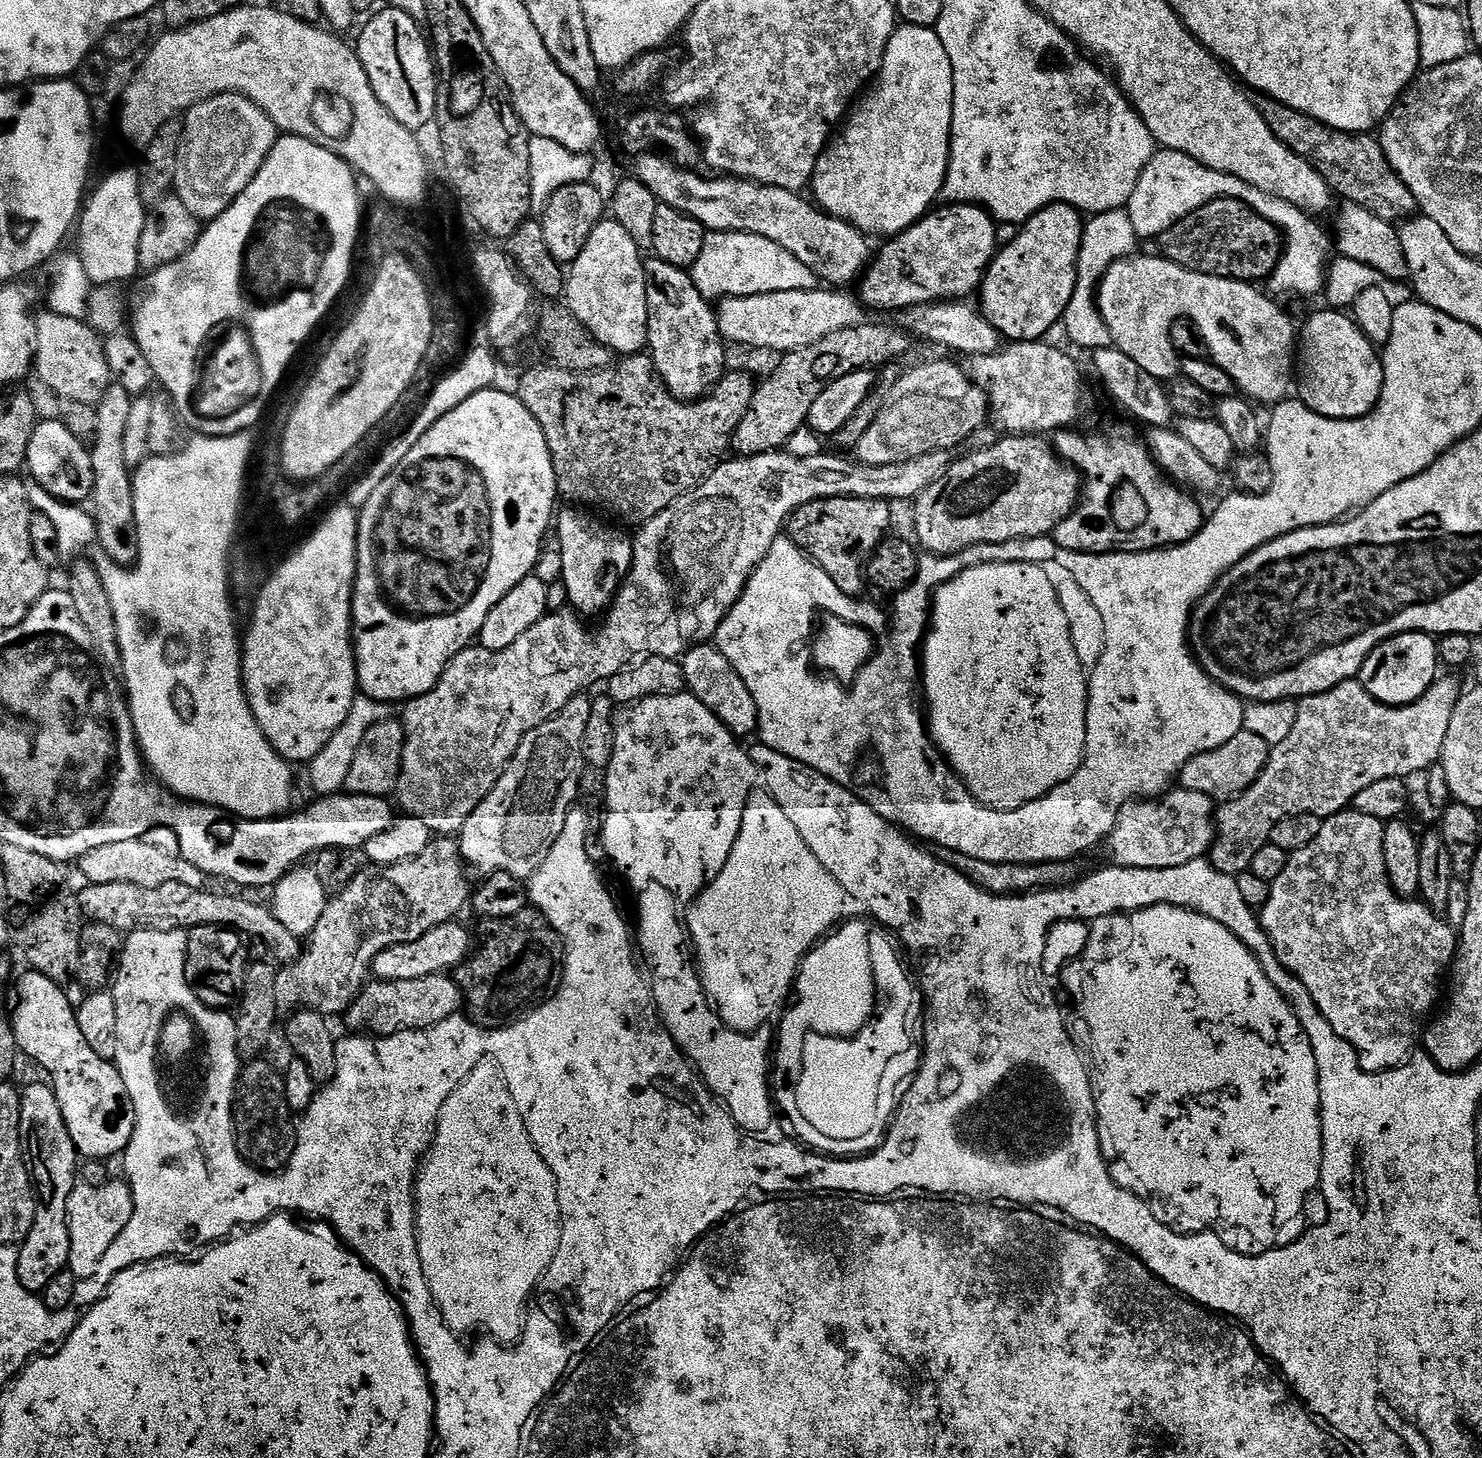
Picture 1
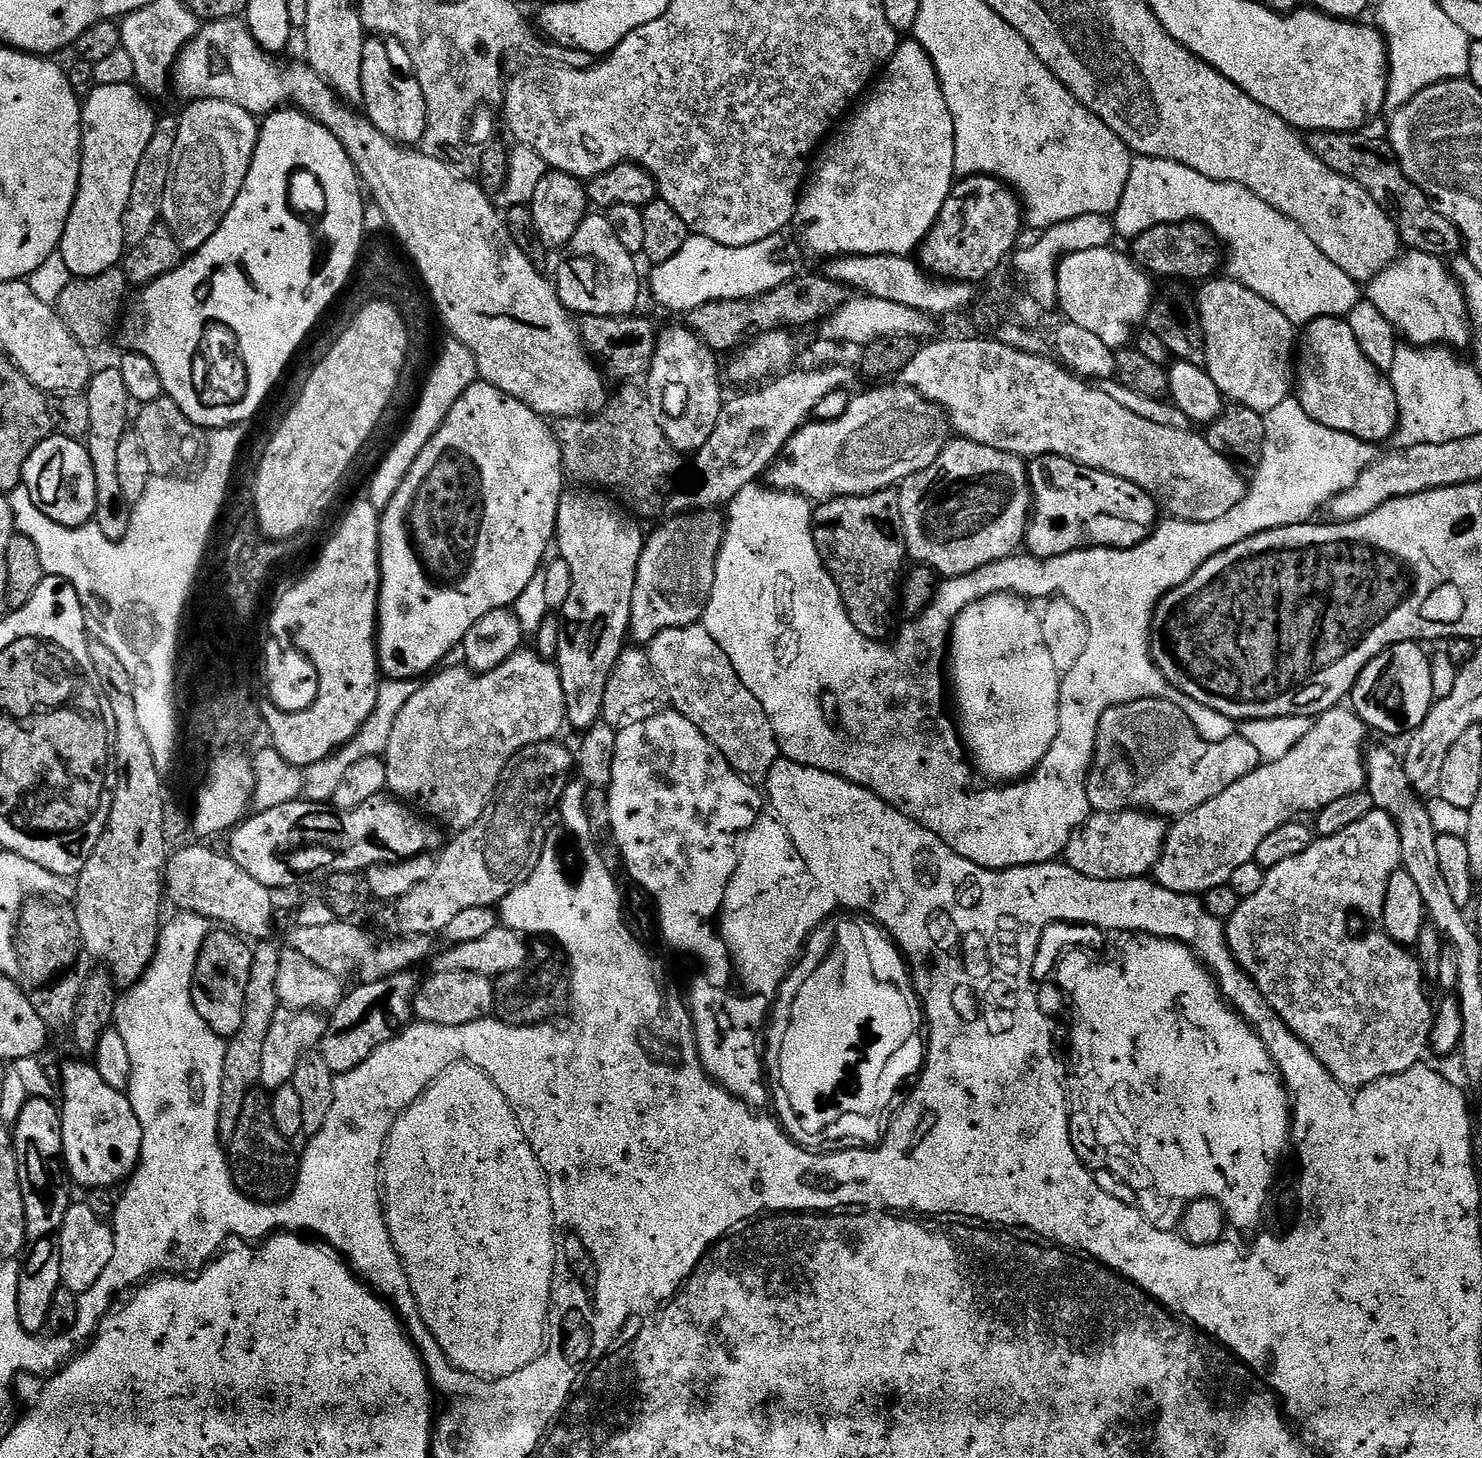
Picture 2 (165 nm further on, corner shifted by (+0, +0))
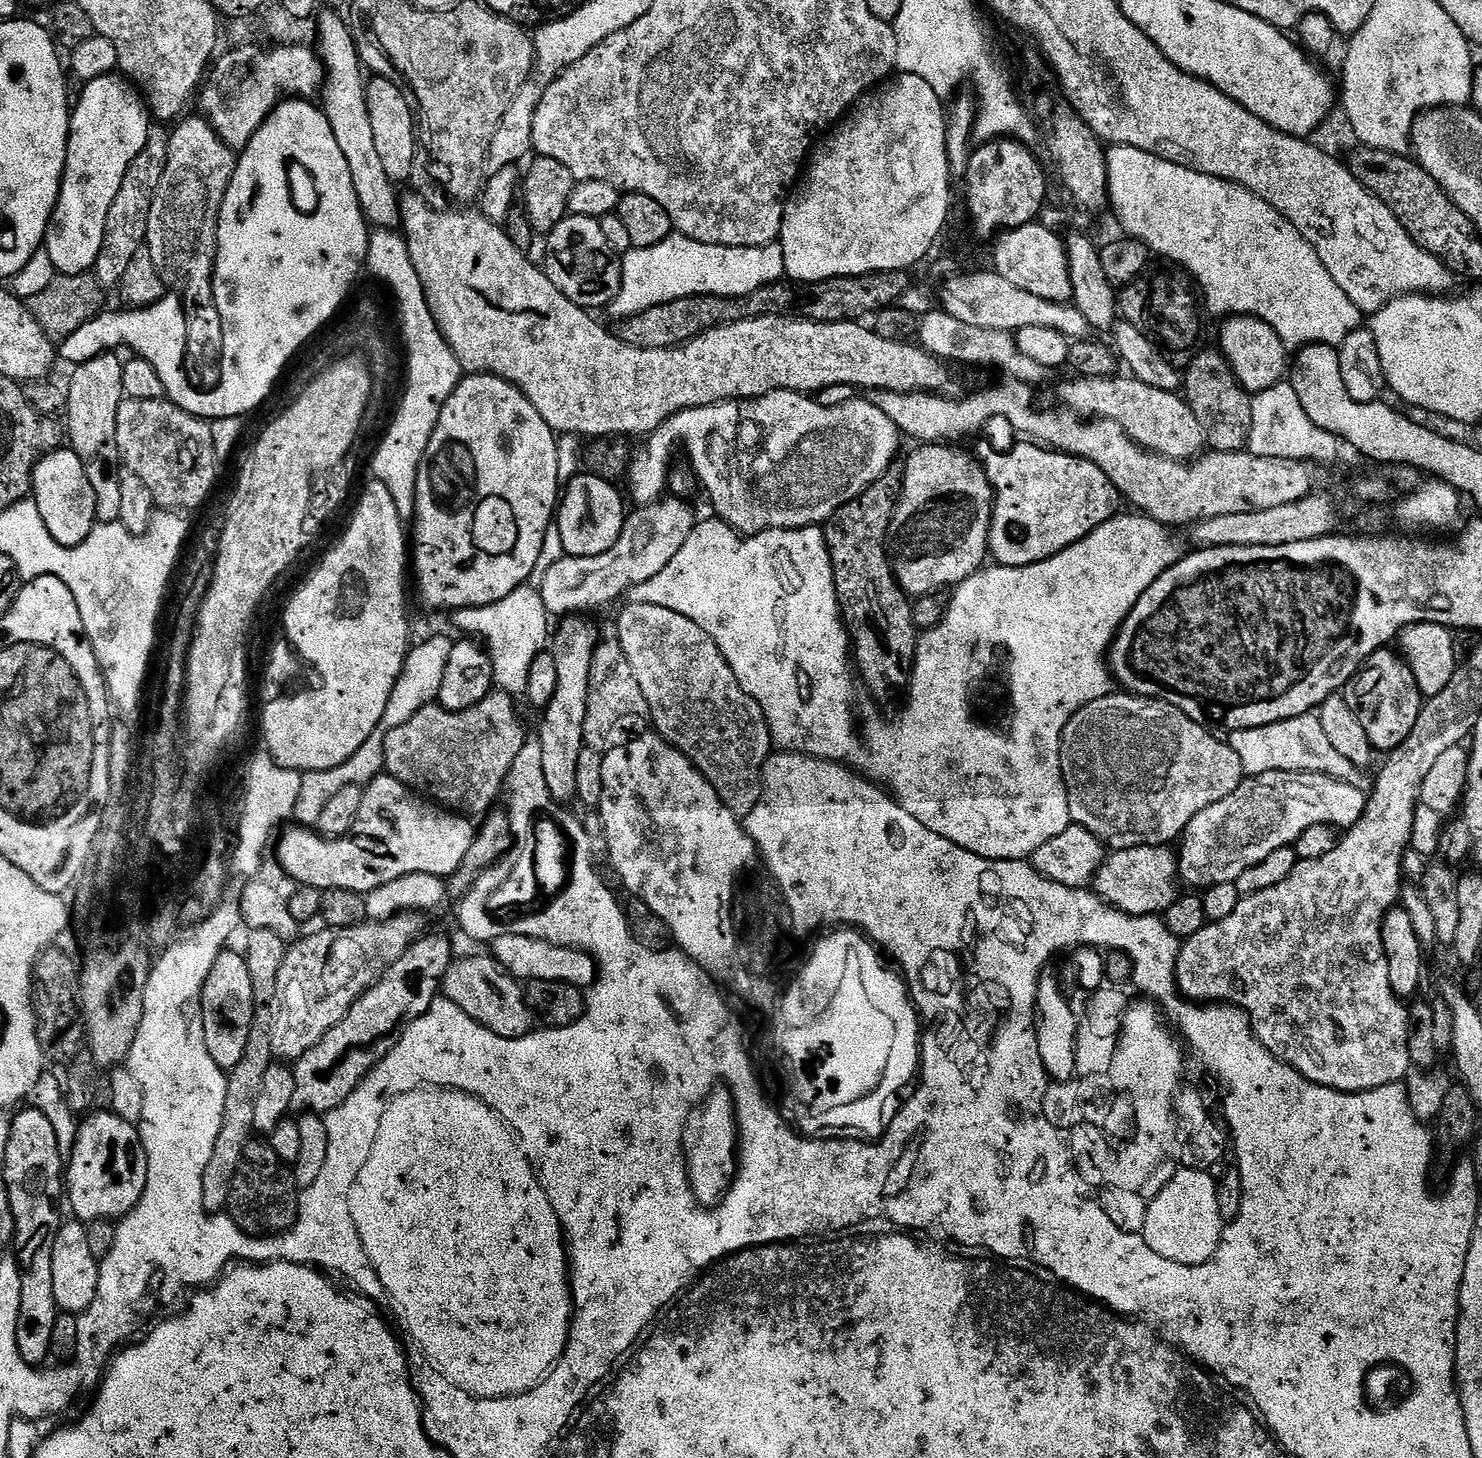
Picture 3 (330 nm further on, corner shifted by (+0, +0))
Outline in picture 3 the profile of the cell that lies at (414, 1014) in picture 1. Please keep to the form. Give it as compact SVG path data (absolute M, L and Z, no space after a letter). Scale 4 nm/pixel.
M490 954L453 959L452 965L446 970L442 994L474 1022L498 1034L498 1038L517 1040L534 1031L534 1013L521 981L502 970L500 963Z

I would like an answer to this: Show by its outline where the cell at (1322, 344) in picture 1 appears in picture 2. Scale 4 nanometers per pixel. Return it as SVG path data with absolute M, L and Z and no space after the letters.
M1331 316L1303 325L1298 352L1294 392L1314 422L1374 445L1395 433L1398 393L1363 353L1347 319Z

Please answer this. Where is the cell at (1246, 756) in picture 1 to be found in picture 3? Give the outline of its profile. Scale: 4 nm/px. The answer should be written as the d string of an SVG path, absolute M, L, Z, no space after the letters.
M1116 690L1111 696L1100 696L1096 700L1081 703L1077 708L1080 709L1065 722L1064 733L1061 734L1060 745L1058 745L1060 753L1058 767L1064 775L1064 785L1068 795L1068 815L1071 823L1084 827L1097 839L1106 842L1109 849L1168 846L1179 841L1193 818L1202 814L1202 810L1206 810L1206 806L1214 806L1214 802L1222 802L1222 798L1226 798L1226 794L1234 794L1234 790L1238 790L1238 786L1246 779L1242 758L1238 758L1238 754L1234 754L1231 743L1224 741L1223 744L1218 737L1211 736L1211 734L1216 734L1209 731L1205 725L1194 722L1194 718L1182 714L1182 710L1178 710L1178 706L1170 706L1170 702L1152 700L1148 696L1138 696L1123 690Z

